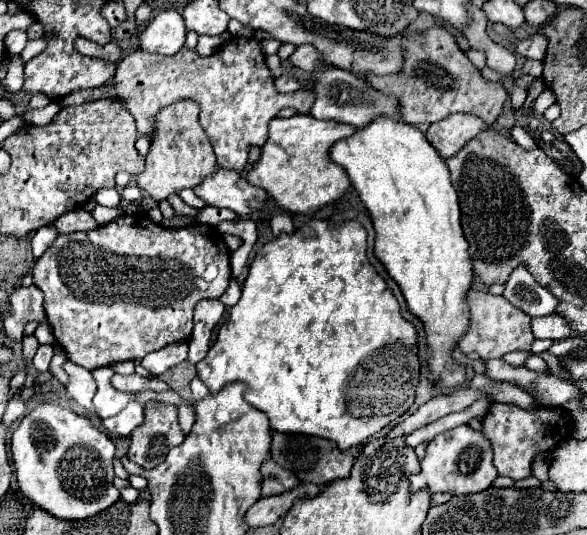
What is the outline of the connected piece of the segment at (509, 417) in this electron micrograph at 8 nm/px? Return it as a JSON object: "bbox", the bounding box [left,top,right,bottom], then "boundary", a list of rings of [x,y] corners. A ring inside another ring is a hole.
{"bbox":[482,404,570,480],"boundary":[[[492,404],[488,416],[482,420],[482,432],[492,442],[494,450],[494,466],[498,476],[508,476],[512,480],[520,480],[532,476],[532,460],[540,450],[552,450],[558,442],[568,438],[570,422],[564,410],[522,410],[506,404]]]}

